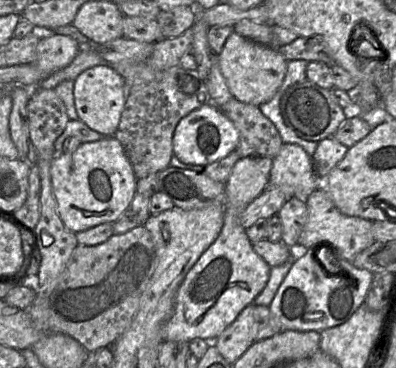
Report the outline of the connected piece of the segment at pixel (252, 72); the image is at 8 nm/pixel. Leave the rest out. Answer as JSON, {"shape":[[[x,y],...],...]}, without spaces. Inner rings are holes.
{"shape":[[[232,32],[218,55],[219,66],[234,98],[245,104],[260,106],[280,88],[287,70],[287,60],[273,47],[253,42]]]}

